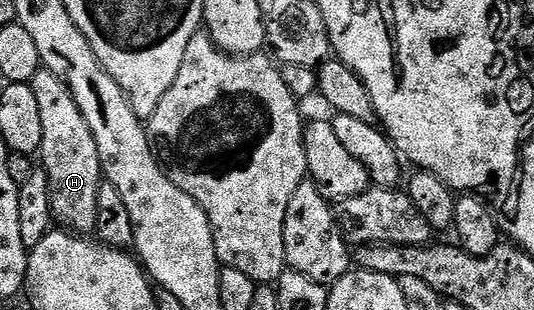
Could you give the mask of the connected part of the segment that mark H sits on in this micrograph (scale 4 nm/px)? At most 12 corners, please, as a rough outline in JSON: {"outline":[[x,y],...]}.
{"outline":[[37,69],[53,220],[95,232],[102,172],[66,84]]}

